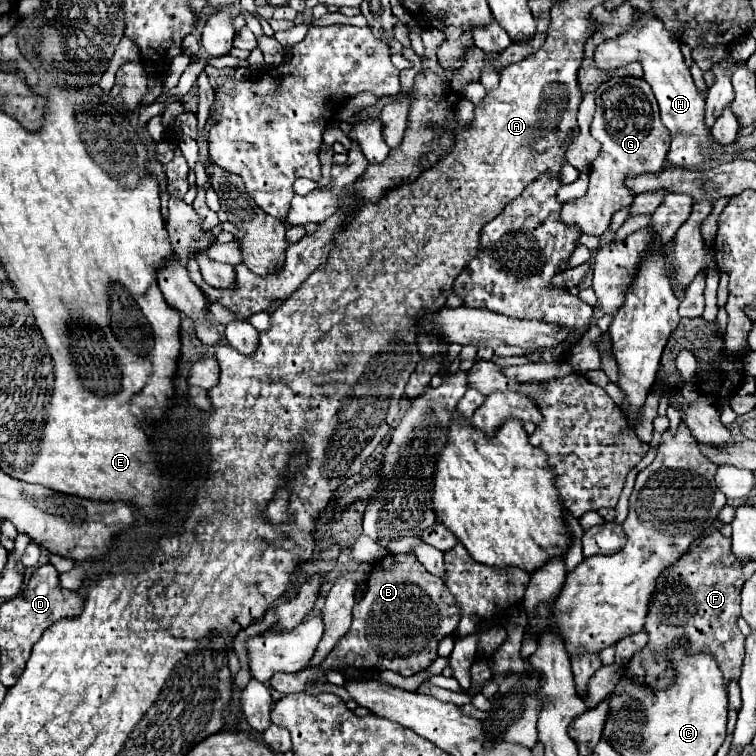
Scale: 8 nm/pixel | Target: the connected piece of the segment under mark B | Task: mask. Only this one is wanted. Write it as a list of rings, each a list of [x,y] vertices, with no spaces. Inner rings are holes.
[[[388,554],[372,564],[366,594],[356,602],[352,612],[352,626],[320,668],[300,670],[296,674],[274,674],[270,686],[282,694],[302,692],[306,684],[314,680],[326,682],[326,670],[340,670],[340,666],[392,670],[400,676],[418,674],[436,660],[440,640],[456,632],[460,618],[462,614],[458,614],[458,604],[446,590],[442,578],[432,576],[414,554]]]

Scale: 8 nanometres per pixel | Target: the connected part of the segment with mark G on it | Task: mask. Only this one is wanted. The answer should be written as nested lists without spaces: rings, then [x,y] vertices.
[[[610,78],[596,92],[592,136],[602,144],[602,152],[590,166],[588,192],[562,206],[562,222],[566,226],[578,226],[582,234],[602,236],[610,226],[612,214],[630,206],[634,200],[624,180],[642,172],[656,174],[664,168],[666,150],[670,150],[670,132],[662,126],[658,102],[646,80]]]

